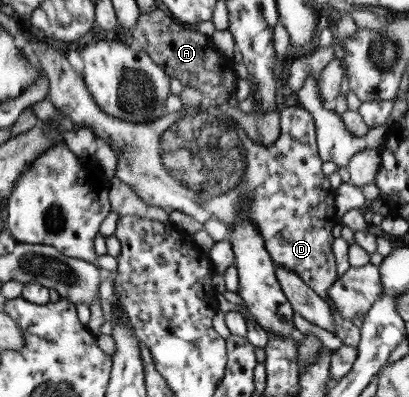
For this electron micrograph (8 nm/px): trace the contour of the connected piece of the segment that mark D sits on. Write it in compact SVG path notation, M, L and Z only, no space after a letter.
M26 39L23 45L27 47L34 62L43 69L49 81L48 94L54 109L78 127L90 127L99 141L112 143L112 149L118 155L112 177L132 188L132 191L148 205L166 208L169 211L182 211L202 224L214 218L228 229L239 209L240 195L240 204L246 202L249 205L249 218L257 227L256 233L260 235L273 265L293 271L318 297L327 301L333 334L341 339L344 345L358 345L358 327L353 325L350 319L342 317L327 296L327 289L336 279L334 256L330 248L334 239L331 229L337 219L334 207L335 189L330 186L327 175L320 170L323 161L317 154L314 120L309 111L293 101L279 107L279 134L270 146L252 143L239 126L228 121L213 107L206 105L196 110L186 110L182 107L178 112L166 112L162 117L146 123L128 123L106 115L94 104L83 80L74 74L74 70L66 61L68 55L35 40Z

